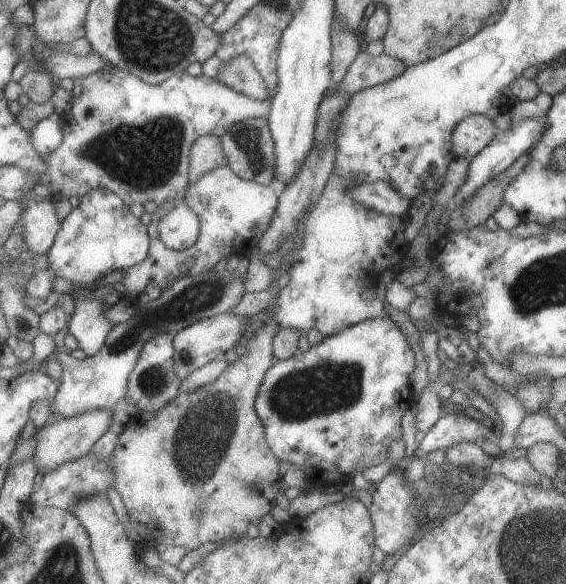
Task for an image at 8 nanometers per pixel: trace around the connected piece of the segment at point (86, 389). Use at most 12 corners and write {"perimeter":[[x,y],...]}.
{"perimeter":[[228,268],[176,279],[114,325],[95,356],[57,354],[51,420],[112,410],[148,342],[230,313]]}

